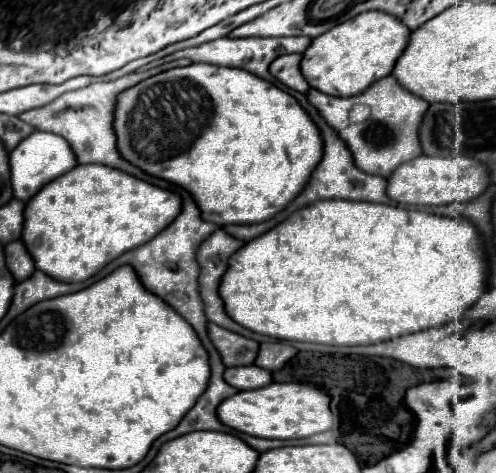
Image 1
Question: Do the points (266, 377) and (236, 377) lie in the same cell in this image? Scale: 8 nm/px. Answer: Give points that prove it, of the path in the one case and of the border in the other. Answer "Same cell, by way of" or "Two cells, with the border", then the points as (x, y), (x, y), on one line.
Same cell, by way of (243, 373)

